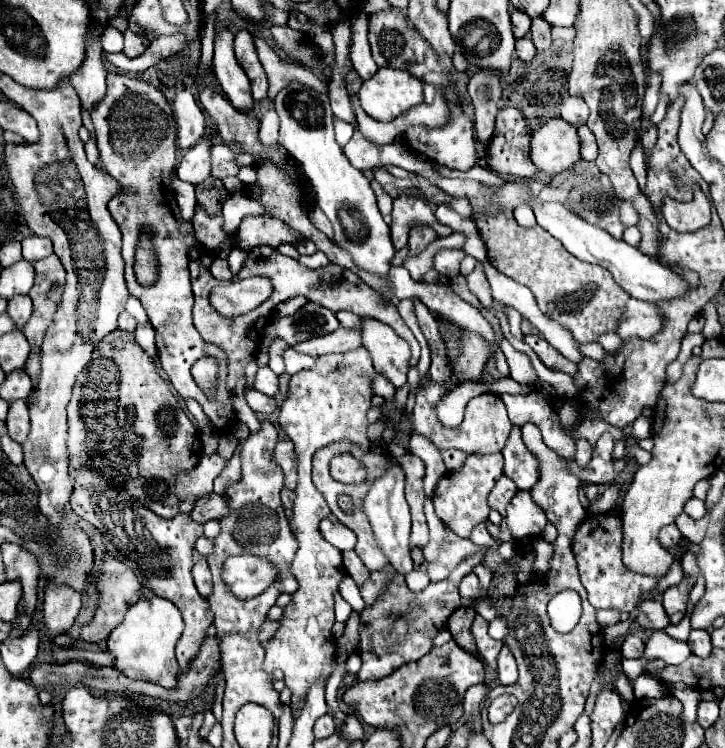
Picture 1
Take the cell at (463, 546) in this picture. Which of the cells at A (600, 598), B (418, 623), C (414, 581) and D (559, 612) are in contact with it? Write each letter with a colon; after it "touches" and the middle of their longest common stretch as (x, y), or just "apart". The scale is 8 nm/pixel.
A: apart
B: touches (438, 580)
C: touches (427, 573)
D: apart

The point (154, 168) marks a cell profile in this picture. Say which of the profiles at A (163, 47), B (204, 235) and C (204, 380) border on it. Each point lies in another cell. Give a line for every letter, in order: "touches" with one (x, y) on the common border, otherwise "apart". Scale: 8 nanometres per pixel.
A: touches (127, 73)
B: touches (193, 230)
C: touches (195, 379)

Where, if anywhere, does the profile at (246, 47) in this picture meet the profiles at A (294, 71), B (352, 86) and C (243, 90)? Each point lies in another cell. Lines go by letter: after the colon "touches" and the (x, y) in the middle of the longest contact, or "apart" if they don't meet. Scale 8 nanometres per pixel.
A: touches (262, 66)
B: apart
C: touches (242, 68)

